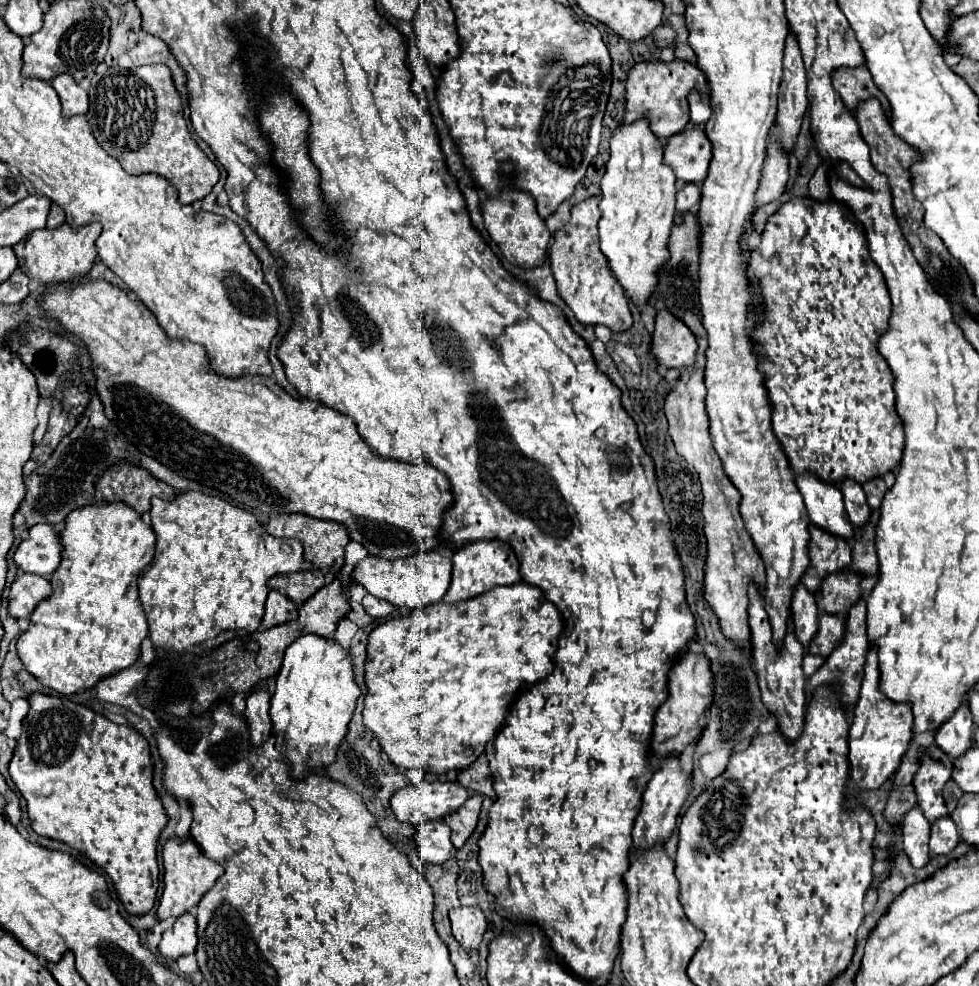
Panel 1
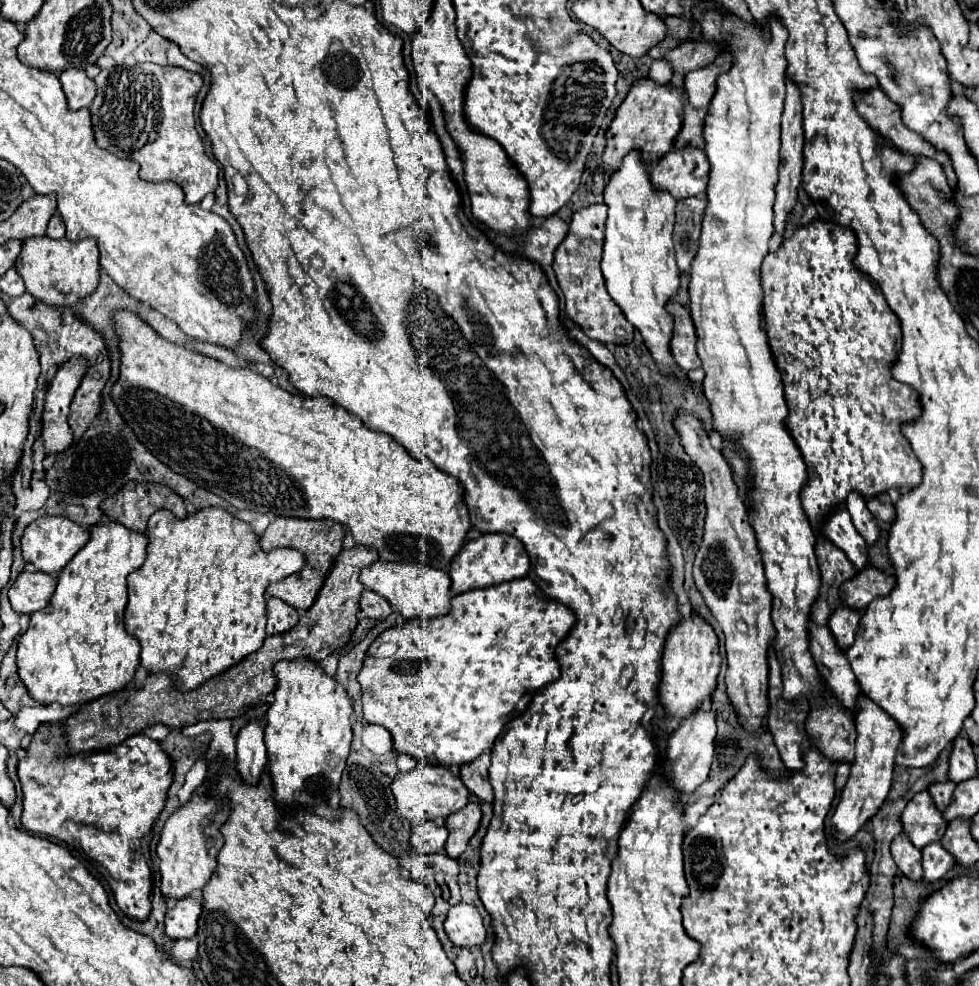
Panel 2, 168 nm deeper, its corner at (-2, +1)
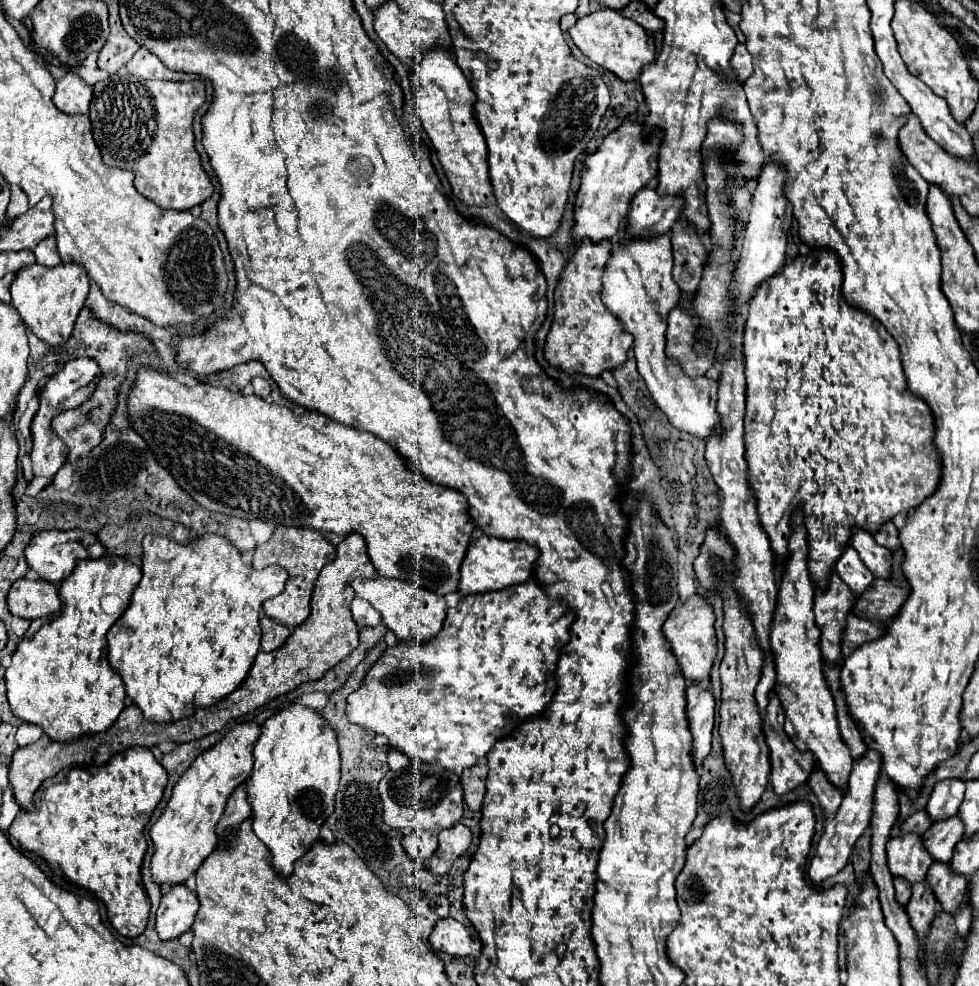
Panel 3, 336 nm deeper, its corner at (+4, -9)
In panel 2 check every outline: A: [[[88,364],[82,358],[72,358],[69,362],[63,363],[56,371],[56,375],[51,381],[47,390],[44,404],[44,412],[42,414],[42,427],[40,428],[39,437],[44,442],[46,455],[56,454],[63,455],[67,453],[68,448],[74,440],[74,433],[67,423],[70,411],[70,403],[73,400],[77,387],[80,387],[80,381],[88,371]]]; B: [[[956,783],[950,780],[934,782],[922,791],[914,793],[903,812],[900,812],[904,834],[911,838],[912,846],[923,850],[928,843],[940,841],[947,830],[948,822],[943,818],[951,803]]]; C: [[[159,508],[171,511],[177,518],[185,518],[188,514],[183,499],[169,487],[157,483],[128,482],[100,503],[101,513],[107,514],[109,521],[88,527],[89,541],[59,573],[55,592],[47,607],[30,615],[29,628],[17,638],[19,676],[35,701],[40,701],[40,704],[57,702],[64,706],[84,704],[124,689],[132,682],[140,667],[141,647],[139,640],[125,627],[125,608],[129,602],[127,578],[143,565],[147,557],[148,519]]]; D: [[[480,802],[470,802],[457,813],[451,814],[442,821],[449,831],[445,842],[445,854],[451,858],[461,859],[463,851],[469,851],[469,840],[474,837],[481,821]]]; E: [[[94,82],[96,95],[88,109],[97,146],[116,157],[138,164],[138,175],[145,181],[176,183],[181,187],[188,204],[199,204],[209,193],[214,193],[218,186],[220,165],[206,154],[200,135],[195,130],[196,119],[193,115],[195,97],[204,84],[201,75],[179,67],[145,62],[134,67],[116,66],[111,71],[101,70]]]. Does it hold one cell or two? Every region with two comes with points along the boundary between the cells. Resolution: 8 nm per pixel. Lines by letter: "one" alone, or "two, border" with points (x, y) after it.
A: one
B: two, border (929, 787), (928, 792), (931, 795), (932, 801), (942, 812)
C: two, border (109, 520), (115, 520), (130, 530), (137, 530), (145, 534)
D: one
E: one

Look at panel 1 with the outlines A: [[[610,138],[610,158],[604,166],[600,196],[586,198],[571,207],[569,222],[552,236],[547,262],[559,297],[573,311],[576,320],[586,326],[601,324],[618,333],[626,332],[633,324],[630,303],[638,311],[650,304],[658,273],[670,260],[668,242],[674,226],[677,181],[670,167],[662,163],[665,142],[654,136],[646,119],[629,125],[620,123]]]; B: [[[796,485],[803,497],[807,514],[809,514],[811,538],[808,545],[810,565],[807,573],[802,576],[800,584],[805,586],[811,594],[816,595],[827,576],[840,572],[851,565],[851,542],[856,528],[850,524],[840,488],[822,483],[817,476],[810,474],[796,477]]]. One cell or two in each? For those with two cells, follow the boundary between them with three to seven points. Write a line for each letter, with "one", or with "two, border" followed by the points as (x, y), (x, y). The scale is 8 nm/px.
A: two, border (600, 196), (598, 207), (601, 214), (597, 222), (598, 244), (612, 276), (630, 302)
B: two, border (810, 525), (816, 525), (850, 542)

